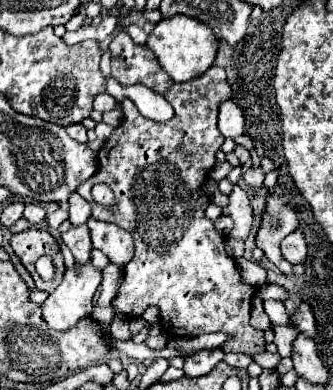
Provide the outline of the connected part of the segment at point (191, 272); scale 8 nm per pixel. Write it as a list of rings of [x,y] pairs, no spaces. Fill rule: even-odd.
[[[120,31],[110,43],[110,59],[112,59],[112,77],[122,85],[146,85],[148,89],[162,95],[172,107],[174,117],[166,123],[156,123],[140,115],[136,105],[130,99],[124,99],[120,109],[124,111],[124,121],[114,133],[104,141],[98,161],[100,169],[82,183],[76,191],[92,203],[92,217],[106,223],[116,223],[118,227],[126,229],[134,237],[134,257],[130,263],[124,265],[124,279],[122,285],[112,299],[112,307],[116,313],[126,317],[140,317],[146,307],[158,305],[162,311],[162,327],[168,335],[176,337],[196,337],[204,333],[230,333],[236,339],[224,343],[224,351],[240,351],[240,353],[258,353],[264,351],[264,333],[250,325],[250,307],[254,289],[244,285],[236,267],[236,261],[226,255],[224,251],[224,235],[214,229],[214,223],[206,219],[204,211],[210,205],[208,195],[202,191],[202,185],[216,163],[216,151],[222,147],[224,137],[216,127],[218,107],[222,101],[230,99],[230,85],[226,83],[226,73],[222,67],[212,65],[204,75],[190,79],[188,83],[174,83],[170,75],[160,67],[154,53],[144,47],[136,45],[126,31]],[[96,183],[106,183],[116,195],[116,213],[106,211],[98,203],[94,203],[90,191]]]

